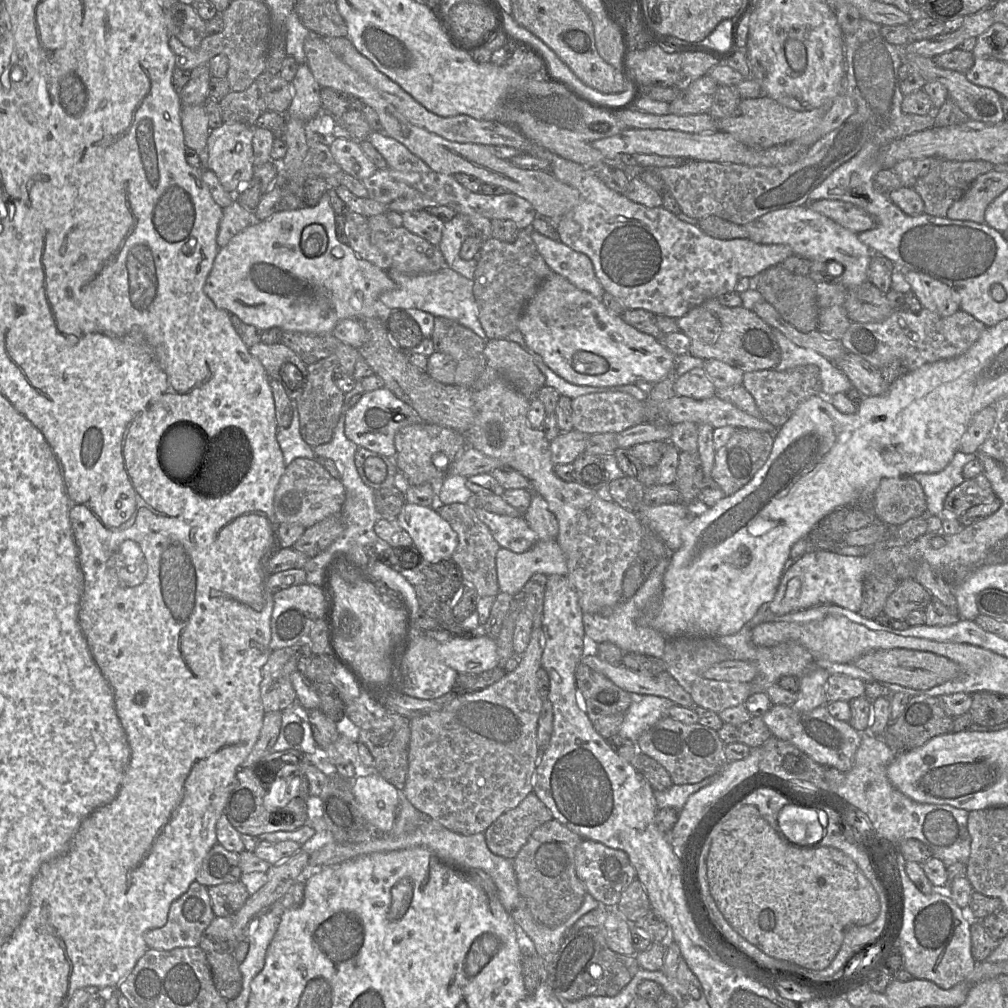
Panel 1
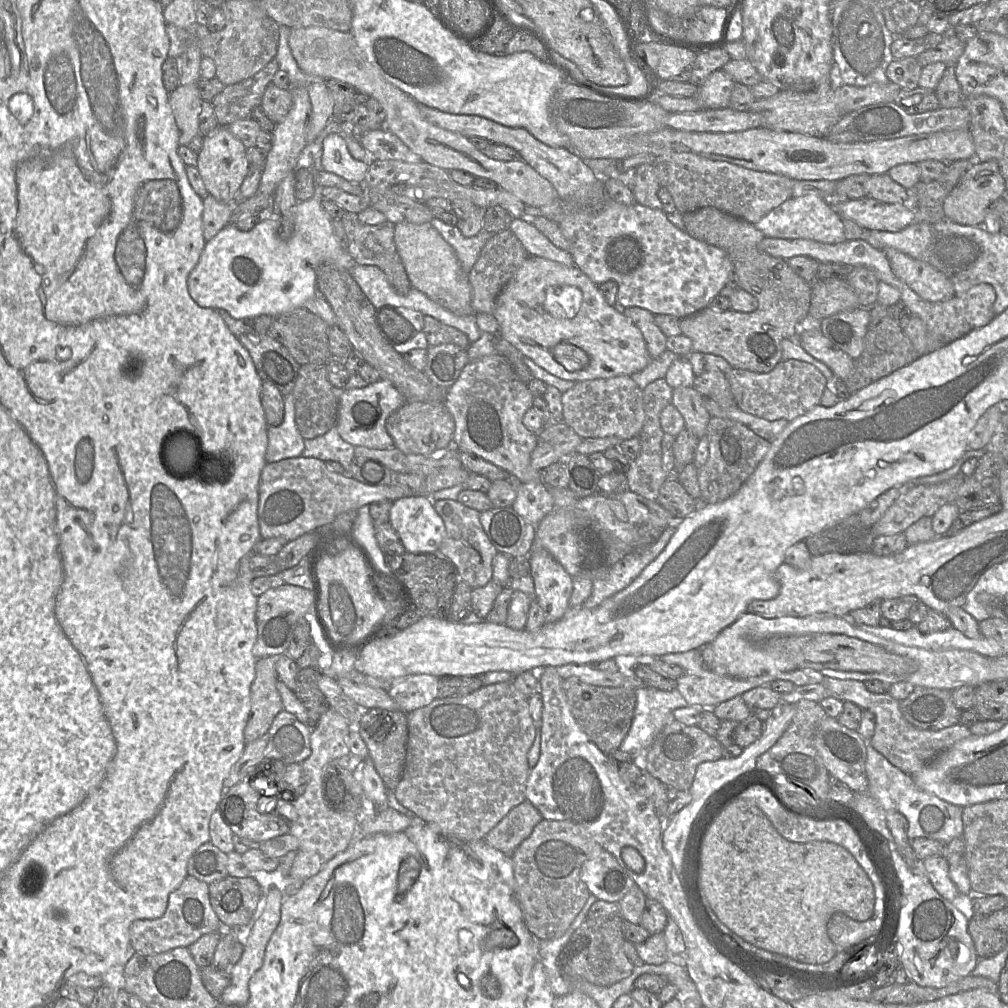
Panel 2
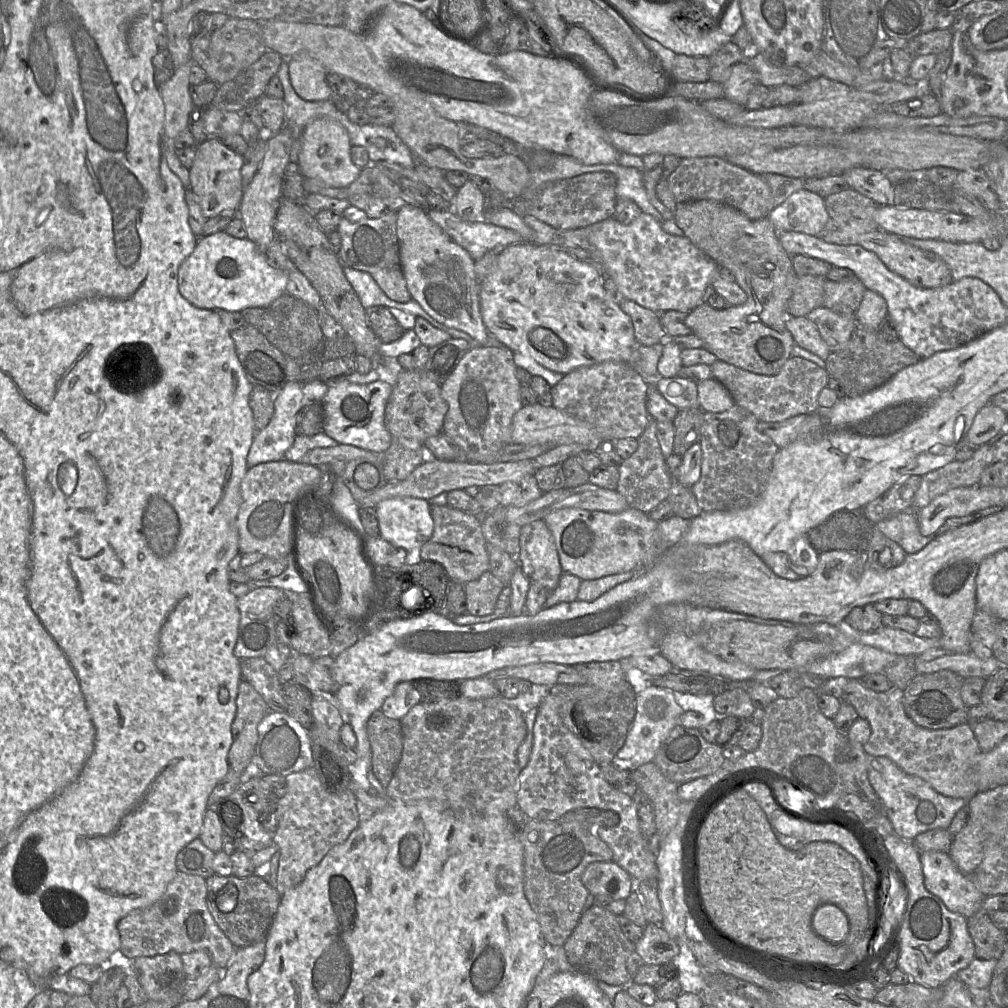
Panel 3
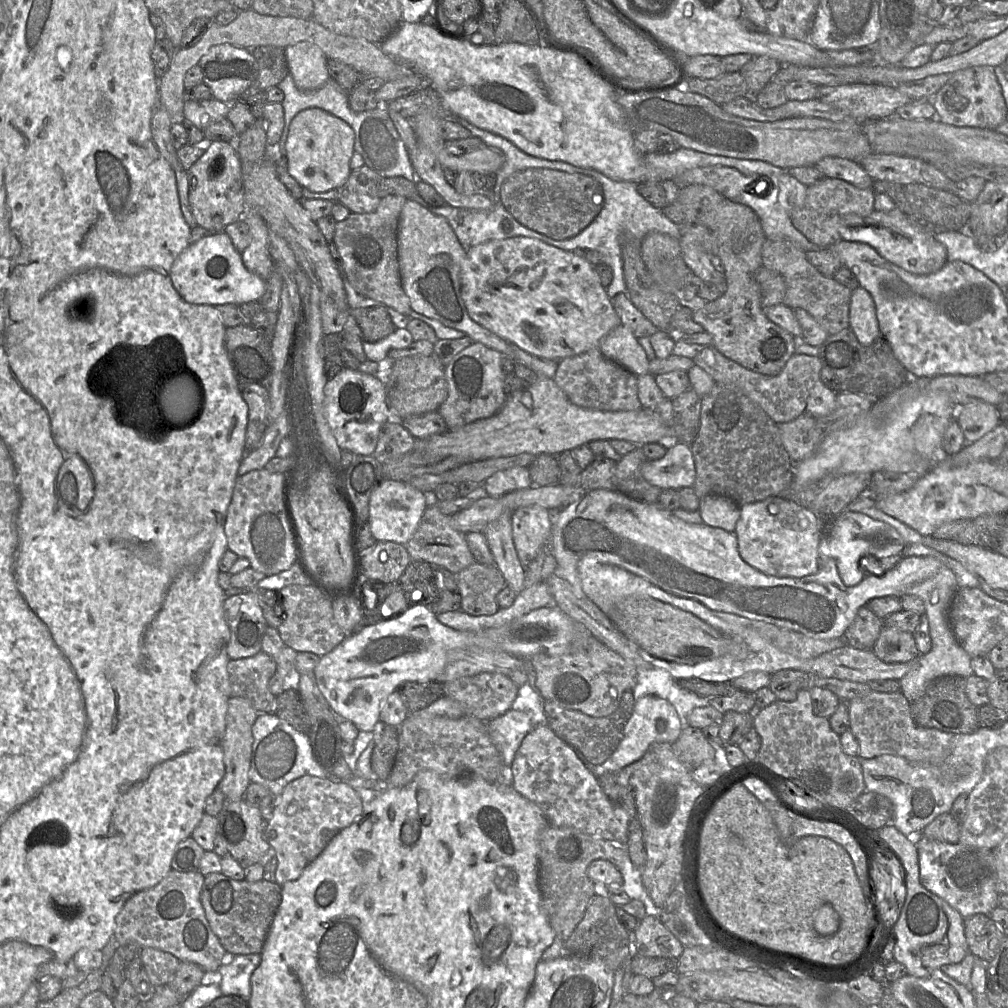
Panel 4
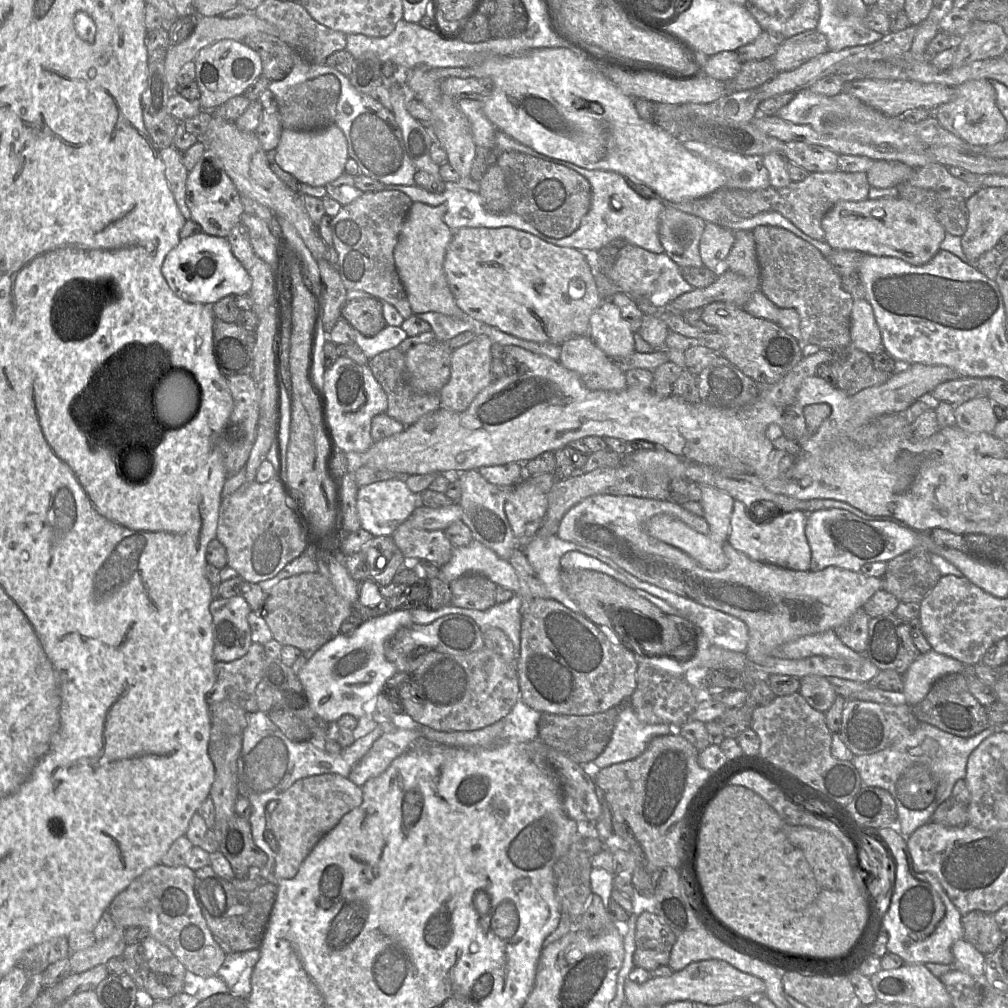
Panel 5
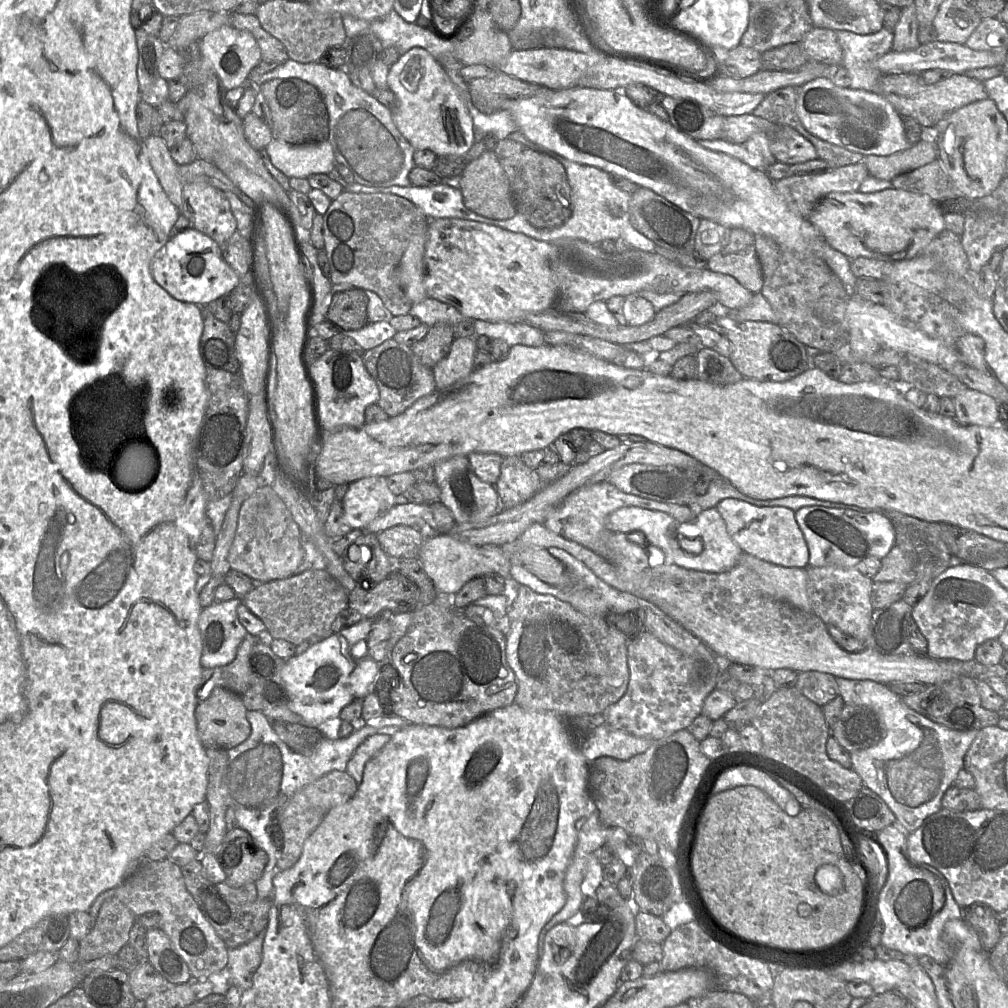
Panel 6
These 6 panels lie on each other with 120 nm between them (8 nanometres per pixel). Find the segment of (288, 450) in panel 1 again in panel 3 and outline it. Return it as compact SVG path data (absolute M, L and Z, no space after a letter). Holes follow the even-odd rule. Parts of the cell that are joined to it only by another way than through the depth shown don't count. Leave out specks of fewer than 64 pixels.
M320 380L310 382L289 381L275 399L275 412L271 421L254 437L247 456L248 468L261 463L284 460L286 452L291 448L297 436L297 414L310 402L324 399L328 389L329 386Z

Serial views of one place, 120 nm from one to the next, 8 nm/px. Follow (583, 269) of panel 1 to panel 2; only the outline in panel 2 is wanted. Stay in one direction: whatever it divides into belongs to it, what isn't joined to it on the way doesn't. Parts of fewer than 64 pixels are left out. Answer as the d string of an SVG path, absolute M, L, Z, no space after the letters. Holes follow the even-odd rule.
M514 218L509 230L517 236L530 255L553 260L564 265L574 265L570 252L556 247L532 222L524 218Z

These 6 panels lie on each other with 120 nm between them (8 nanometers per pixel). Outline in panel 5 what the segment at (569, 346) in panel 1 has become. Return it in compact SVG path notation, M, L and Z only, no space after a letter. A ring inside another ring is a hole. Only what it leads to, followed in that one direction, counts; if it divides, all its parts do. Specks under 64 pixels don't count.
M462 227L457 231L454 231L451 242L449 243L446 251L443 268L449 288L457 305L467 315L471 316L478 322L483 322L497 327L503 332L529 341L561 345L570 338L589 335L590 317L603 303L603 298L598 291L593 270L589 265L589 255L585 255L576 248L562 247L547 243L532 234L511 227Z

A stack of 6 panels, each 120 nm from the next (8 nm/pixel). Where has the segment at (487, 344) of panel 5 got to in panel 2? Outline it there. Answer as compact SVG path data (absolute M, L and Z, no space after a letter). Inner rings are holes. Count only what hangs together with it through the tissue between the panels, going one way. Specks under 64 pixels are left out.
M495 354L469 361L457 381L447 389L445 405L455 424L453 446L480 457L510 474L514 482L542 482L541 472L531 466L531 454L539 444L538 433L529 431L523 424L523 416L533 407L533 396L517 375L510 362L502 355Z

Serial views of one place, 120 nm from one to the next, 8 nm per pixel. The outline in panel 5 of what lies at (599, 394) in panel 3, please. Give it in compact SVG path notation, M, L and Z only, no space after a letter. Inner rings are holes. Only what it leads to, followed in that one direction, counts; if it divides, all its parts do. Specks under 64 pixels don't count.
M589 335L573 337L560 345L558 360L593 390L620 391L628 387L625 370L608 357Z

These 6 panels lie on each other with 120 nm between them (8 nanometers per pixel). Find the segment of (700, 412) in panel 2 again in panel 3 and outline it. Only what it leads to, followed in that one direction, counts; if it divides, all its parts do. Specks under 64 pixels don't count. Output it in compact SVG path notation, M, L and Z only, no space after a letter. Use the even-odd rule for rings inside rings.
M678 376L658 377L654 381L654 386L679 410L699 408L697 383L692 380Z

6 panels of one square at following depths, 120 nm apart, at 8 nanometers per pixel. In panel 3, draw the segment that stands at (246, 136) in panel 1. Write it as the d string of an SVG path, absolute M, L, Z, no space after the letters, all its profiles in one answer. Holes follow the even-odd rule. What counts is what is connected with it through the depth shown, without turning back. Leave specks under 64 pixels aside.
M209 137L197 145L196 159L189 169L190 189L197 196L205 218L234 217L238 214L244 193L242 165L243 156L235 153L217 137Z

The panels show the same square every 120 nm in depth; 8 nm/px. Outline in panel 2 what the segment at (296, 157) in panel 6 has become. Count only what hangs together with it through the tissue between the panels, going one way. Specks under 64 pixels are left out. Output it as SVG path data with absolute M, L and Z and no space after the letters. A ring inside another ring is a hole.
M331 133L324 138L322 144L321 162L324 171L337 174L352 183L364 180L369 165L352 157L344 137Z

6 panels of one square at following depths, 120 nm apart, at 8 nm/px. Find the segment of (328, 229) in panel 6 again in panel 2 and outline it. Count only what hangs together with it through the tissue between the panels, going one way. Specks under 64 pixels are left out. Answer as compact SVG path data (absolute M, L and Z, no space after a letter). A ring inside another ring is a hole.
M351 212L345 213L342 223L348 237L347 251L357 265L373 265L380 268L393 289L399 295L406 295L412 285L395 245L395 224L387 220L381 224L368 225L361 222L356 213Z

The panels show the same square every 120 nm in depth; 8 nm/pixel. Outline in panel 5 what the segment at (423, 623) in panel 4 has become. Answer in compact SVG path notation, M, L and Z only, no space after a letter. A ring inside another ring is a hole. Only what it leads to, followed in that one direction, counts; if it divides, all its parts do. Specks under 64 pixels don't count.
M409 610L386 613L367 620L352 634L339 633L318 649L297 674L305 689L311 709L327 722L337 721L345 714L353 715L357 719L370 714L372 704L383 691L387 680L398 671L397 667L386 658L385 643L398 630L412 624L414 622Z

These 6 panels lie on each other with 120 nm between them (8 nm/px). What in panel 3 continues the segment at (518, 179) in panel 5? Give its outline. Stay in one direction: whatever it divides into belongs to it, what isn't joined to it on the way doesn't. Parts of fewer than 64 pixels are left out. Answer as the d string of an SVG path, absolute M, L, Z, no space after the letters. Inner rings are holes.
M589 172L539 187L528 187L509 205L520 215L530 215L558 230L584 228L614 217L617 183L611 172Z

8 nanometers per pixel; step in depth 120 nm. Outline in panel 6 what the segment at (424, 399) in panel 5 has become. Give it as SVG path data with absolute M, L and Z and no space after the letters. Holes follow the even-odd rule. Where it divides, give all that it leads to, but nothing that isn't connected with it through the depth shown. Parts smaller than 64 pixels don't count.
M394 338L388 339L381 345L365 351L363 362L374 378L379 388L380 397L378 405L390 416L395 417L408 408L410 408L417 400L429 395L437 390L433 370L423 365L416 357L411 347L398 343Z

